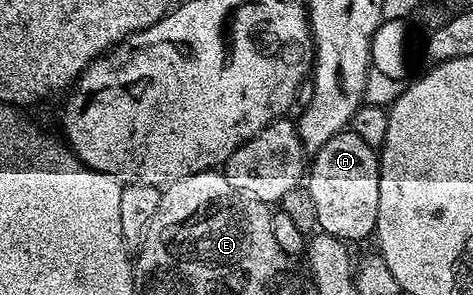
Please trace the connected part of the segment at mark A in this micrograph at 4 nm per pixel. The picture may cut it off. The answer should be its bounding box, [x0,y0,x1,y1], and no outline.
[305,130,381,241]

